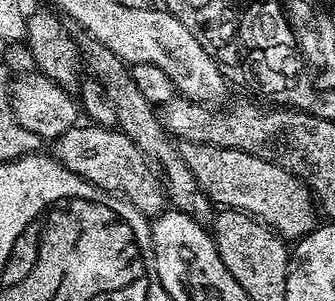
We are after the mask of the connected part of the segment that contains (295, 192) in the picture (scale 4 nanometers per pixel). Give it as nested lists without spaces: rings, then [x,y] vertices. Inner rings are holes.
[[[190,141],[184,142],[180,150],[183,163],[187,163],[191,175],[195,175],[195,183],[199,183],[214,206],[250,213],[286,239],[306,237],[317,228],[319,209],[308,185],[275,162],[244,153],[241,149],[219,149],[215,145]]]

